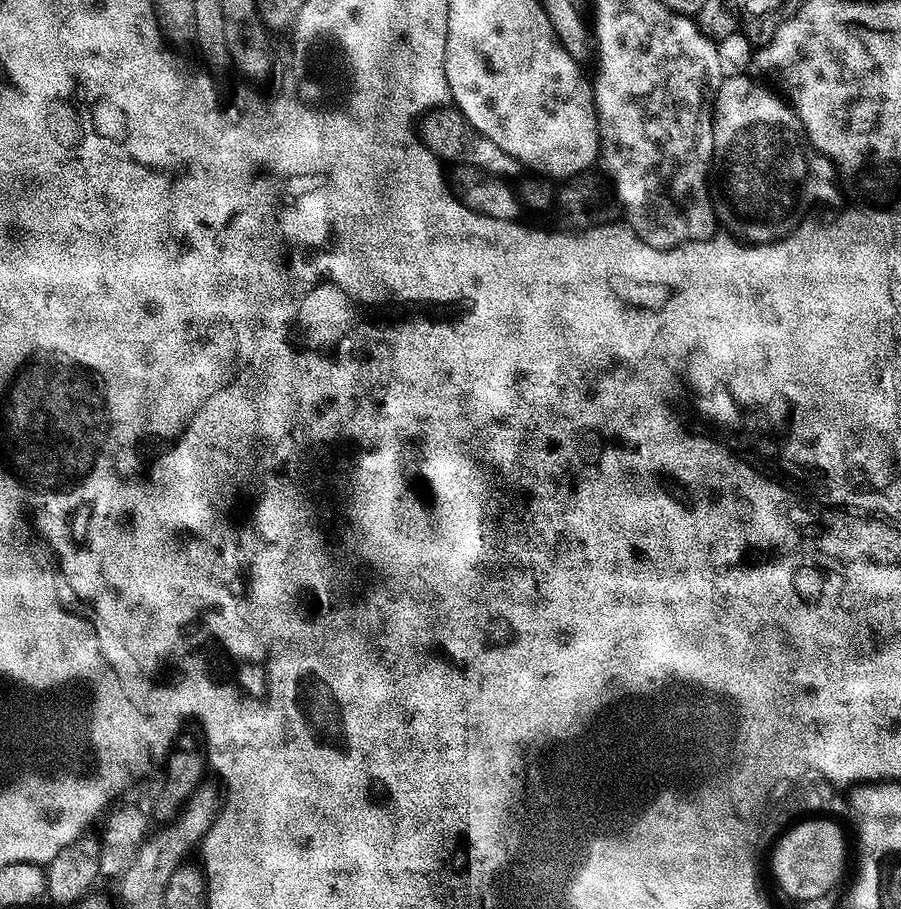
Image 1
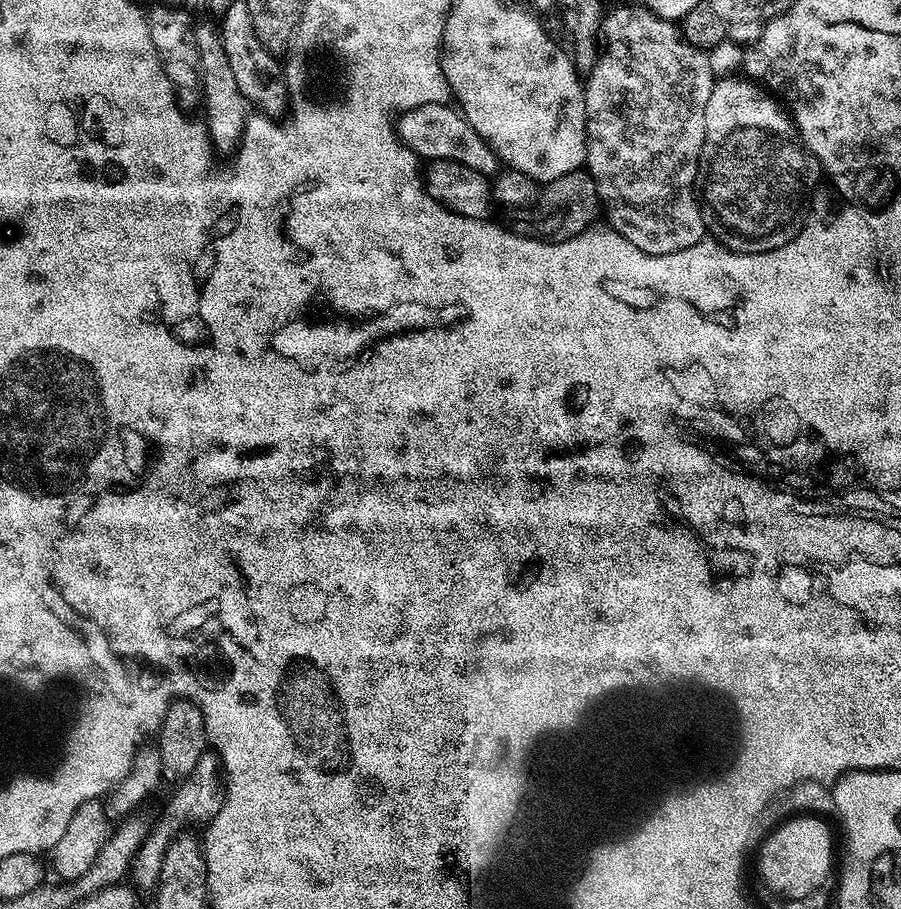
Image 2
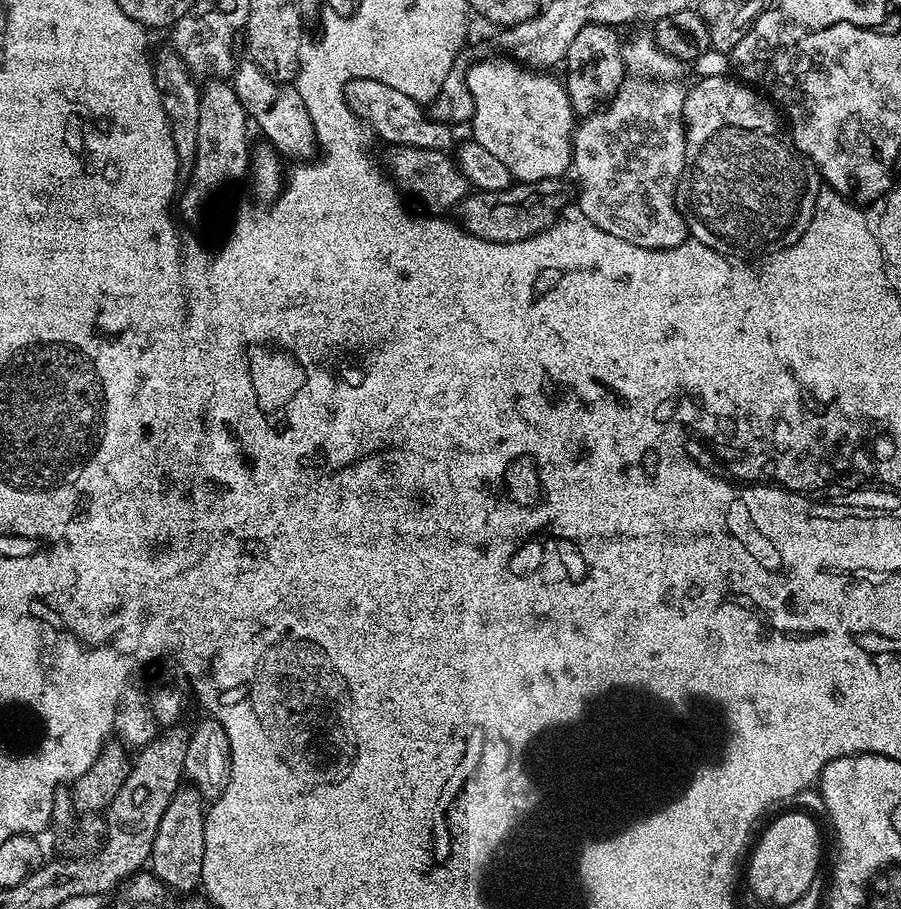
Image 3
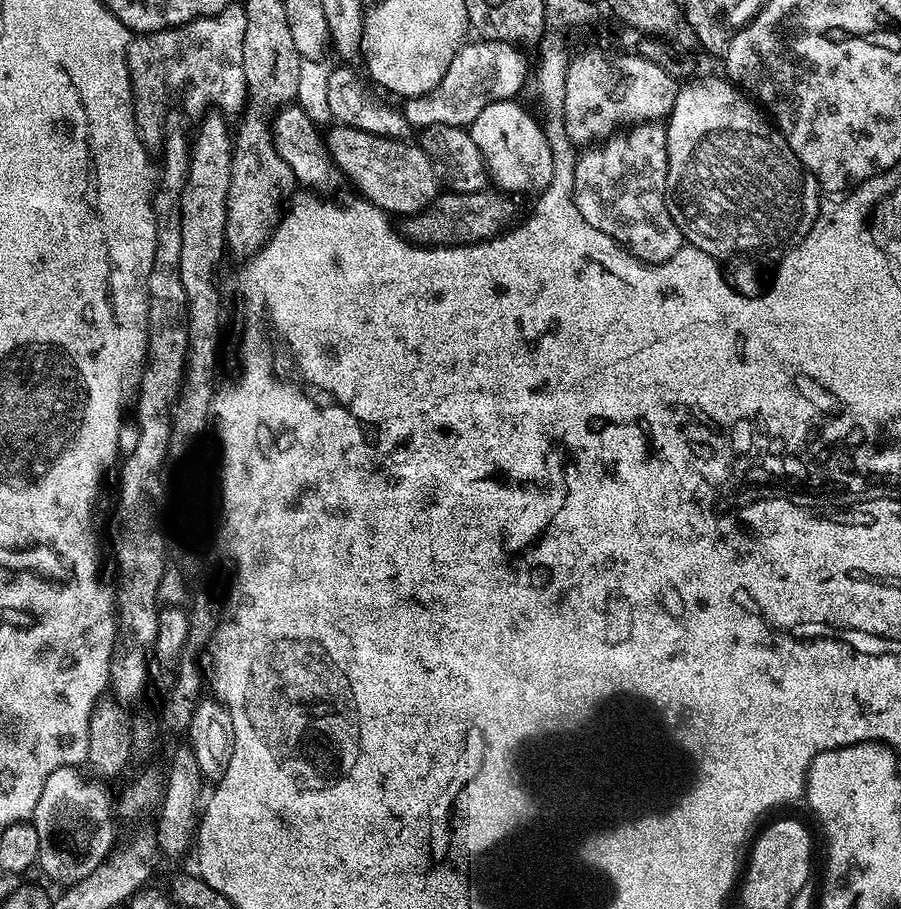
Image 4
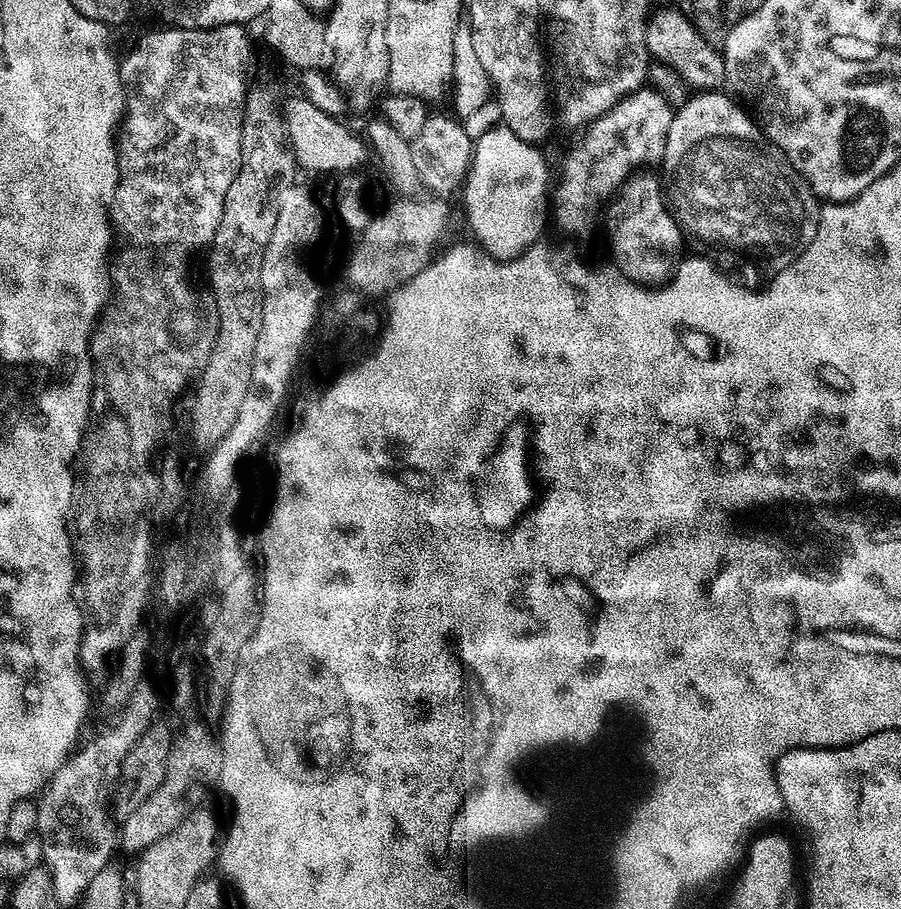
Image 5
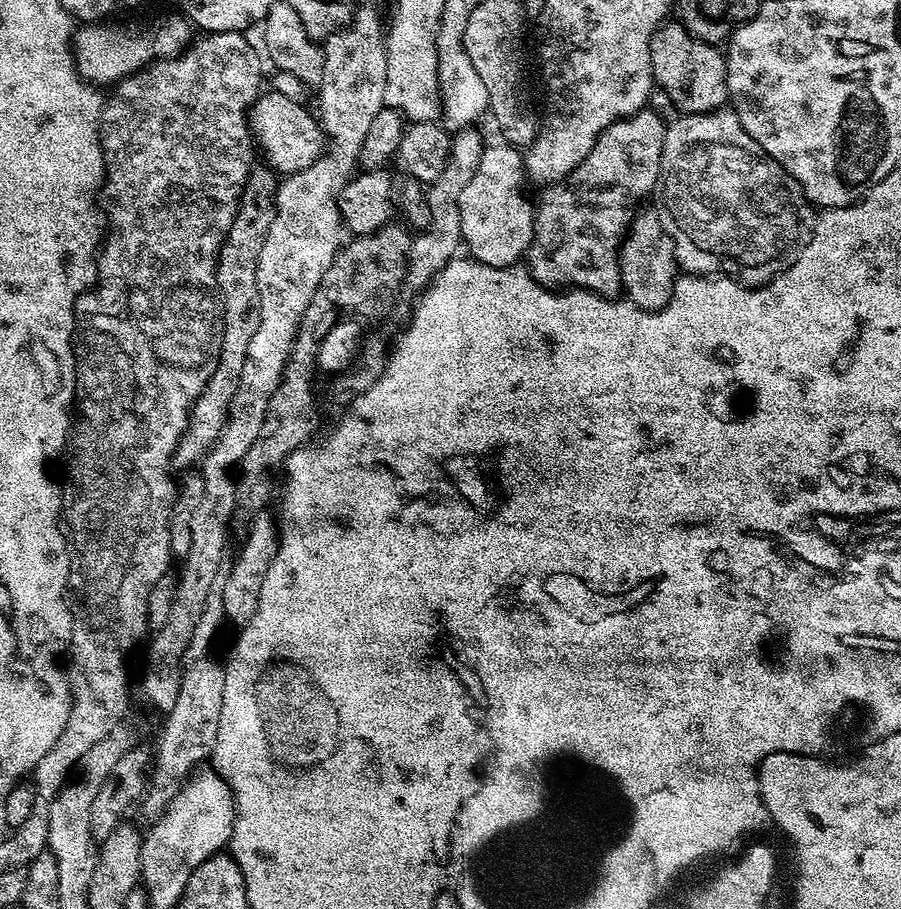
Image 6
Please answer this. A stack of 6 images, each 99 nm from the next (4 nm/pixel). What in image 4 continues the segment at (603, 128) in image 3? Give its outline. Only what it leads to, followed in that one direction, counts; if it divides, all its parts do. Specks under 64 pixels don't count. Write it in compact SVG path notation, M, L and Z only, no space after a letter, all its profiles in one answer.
M659 123L633 127L626 136L618 134L608 143L597 147L579 157L574 170L574 202L578 206L578 214L594 226L594 230L602 230L602 234L610 234L624 249L636 256L645 264L664 264L680 248L685 247L686 241L680 225L670 218L668 198L666 195L666 178L668 177L668 134Z

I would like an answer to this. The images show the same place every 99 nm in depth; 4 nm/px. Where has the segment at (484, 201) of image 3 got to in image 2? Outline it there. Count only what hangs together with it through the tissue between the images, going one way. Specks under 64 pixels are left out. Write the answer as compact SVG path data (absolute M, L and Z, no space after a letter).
M587 170L567 172L562 178L547 181L537 191L531 204L509 211L507 227L518 236L527 236L533 240L549 238L567 238L577 235L593 223L595 216L601 215L600 199L592 176Z

